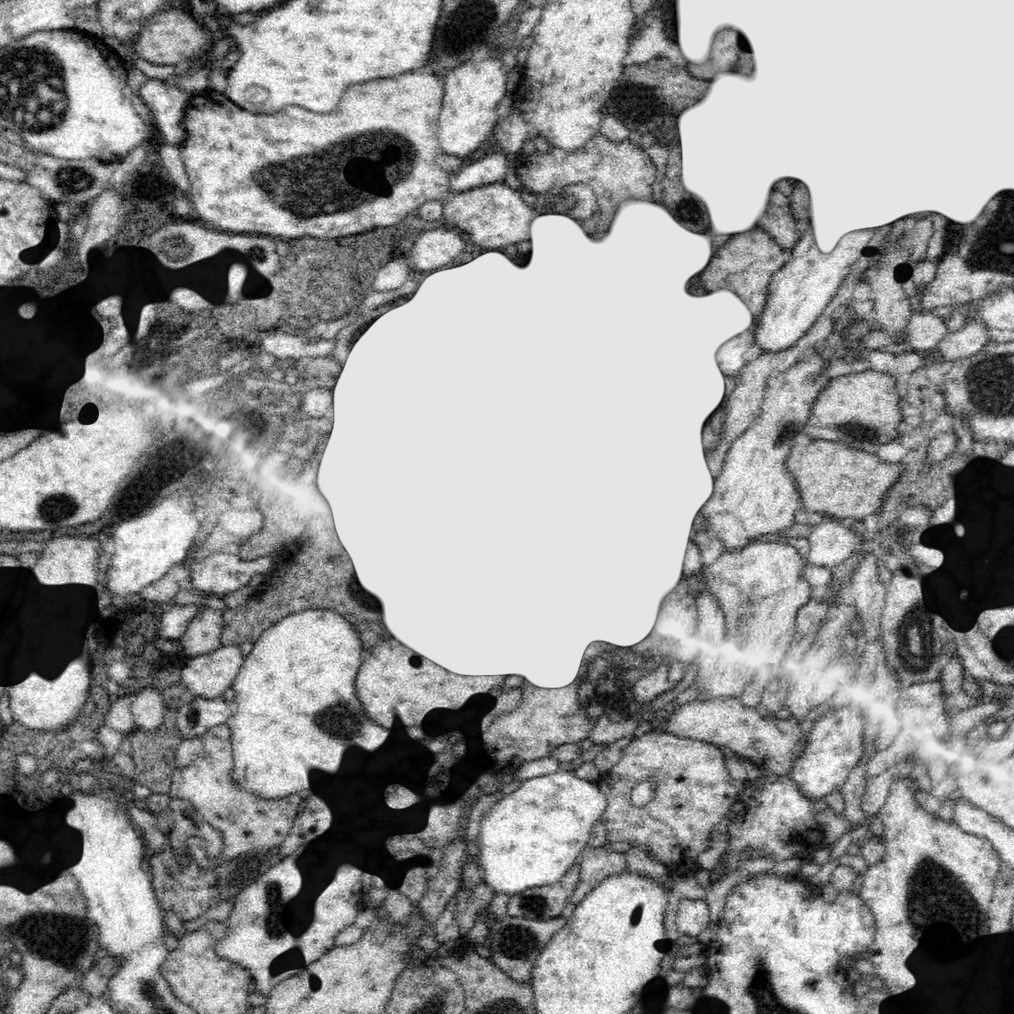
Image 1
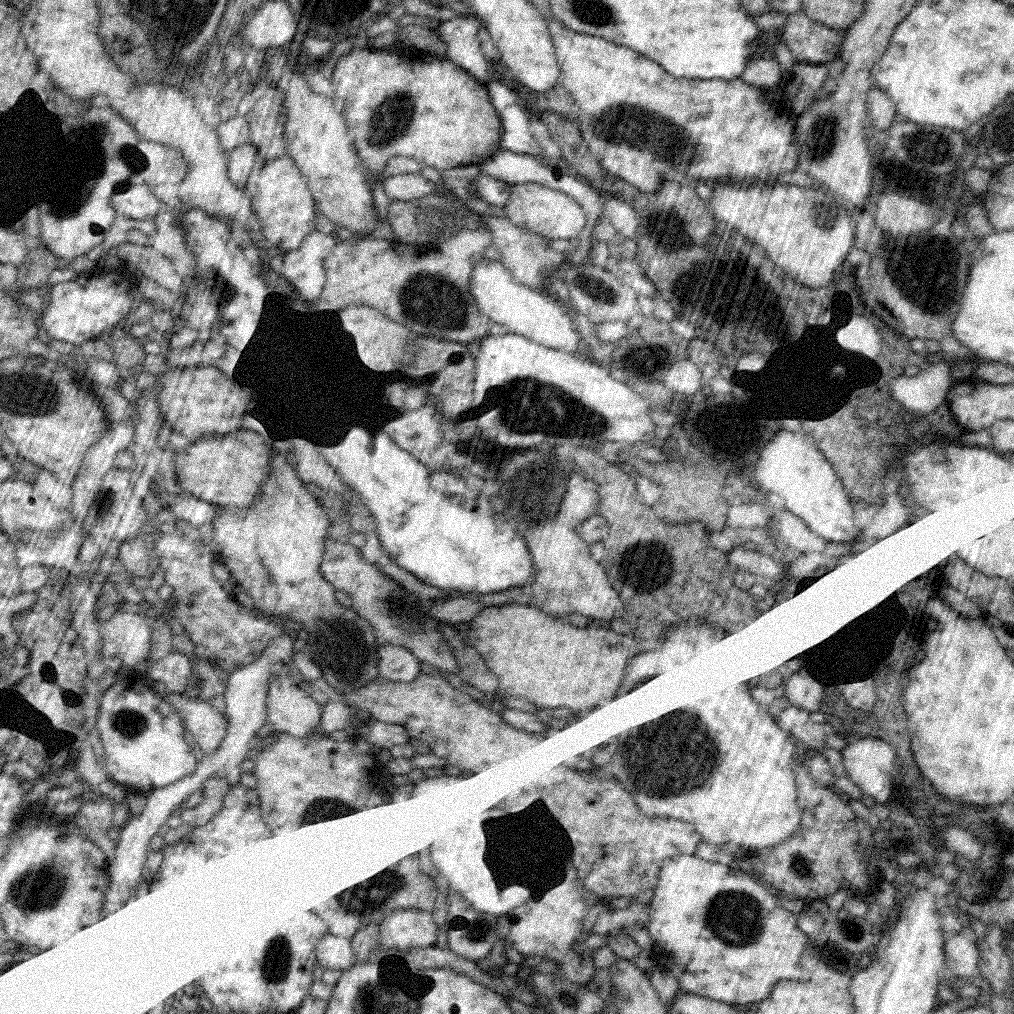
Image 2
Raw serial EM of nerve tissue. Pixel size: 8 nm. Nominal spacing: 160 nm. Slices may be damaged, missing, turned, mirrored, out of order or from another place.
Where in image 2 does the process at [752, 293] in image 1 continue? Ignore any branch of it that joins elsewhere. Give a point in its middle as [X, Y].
[289, 216]

